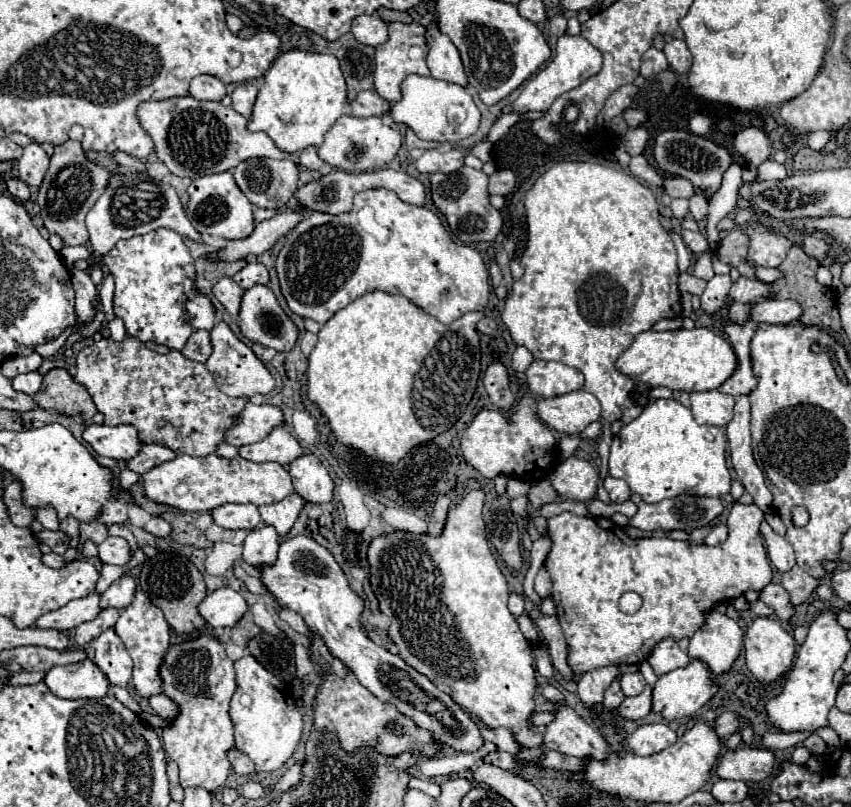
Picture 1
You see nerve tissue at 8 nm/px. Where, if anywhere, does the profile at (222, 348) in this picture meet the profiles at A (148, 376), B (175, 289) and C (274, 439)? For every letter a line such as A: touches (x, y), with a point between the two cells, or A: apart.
A: touches (218, 387)
B: apart
C: apart

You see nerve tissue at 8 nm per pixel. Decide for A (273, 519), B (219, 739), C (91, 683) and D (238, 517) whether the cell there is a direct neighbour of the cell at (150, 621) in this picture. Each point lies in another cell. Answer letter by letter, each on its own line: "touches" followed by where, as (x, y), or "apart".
A: apart
B: touches (159, 669)
C: apart
D: apart

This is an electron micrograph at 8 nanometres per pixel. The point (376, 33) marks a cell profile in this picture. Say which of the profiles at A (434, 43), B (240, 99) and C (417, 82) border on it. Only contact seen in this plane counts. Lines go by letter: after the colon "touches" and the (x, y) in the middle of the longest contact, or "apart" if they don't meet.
A: apart
B: apart
C: apart

